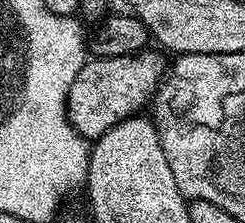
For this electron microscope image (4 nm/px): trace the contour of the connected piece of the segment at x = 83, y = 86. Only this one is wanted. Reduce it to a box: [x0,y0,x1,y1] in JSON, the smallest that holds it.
[68,49,165,141]

